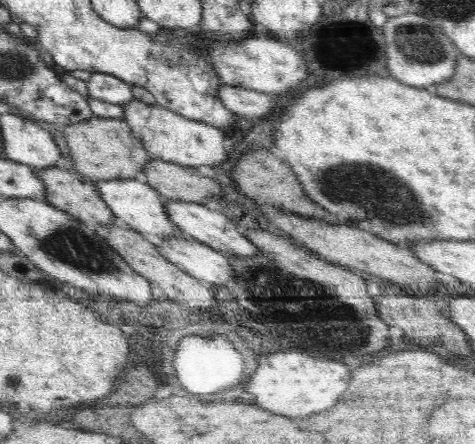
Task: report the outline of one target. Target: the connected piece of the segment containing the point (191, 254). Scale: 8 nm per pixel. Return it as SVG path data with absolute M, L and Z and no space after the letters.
M190 237L164 239L156 245L168 262L200 281L226 285L232 281L232 265L225 254Z

